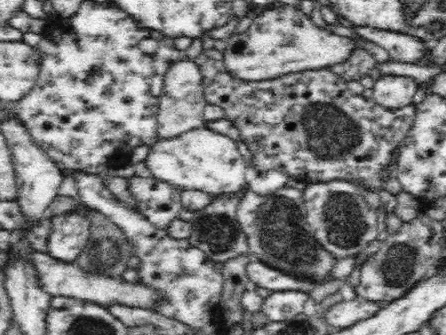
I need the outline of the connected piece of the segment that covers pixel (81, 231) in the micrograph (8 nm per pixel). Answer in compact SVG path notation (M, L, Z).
M67 213L52 219L47 253L57 260L75 262L87 244L90 223L86 214Z

